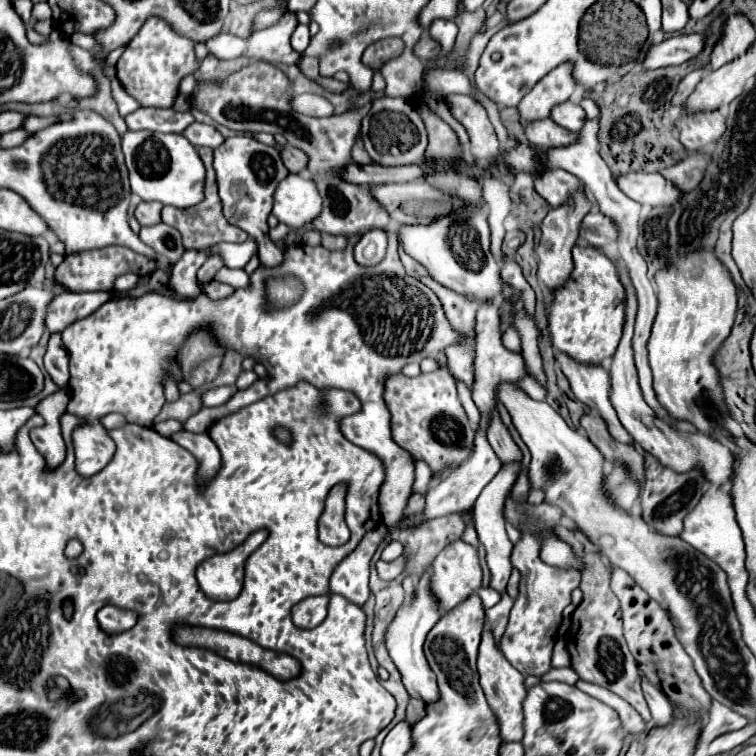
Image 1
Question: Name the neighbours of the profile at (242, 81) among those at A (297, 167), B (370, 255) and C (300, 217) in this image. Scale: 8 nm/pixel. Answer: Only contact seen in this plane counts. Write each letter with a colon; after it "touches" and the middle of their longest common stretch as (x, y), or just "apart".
A: touches (303, 153)
B: touches (370, 230)
C: touches (319, 195)

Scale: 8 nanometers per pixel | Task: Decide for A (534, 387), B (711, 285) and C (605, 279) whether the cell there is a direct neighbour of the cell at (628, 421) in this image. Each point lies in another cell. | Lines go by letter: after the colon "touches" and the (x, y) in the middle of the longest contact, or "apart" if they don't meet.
A: apart
B: touches (710, 436)
C: touches (624, 315)

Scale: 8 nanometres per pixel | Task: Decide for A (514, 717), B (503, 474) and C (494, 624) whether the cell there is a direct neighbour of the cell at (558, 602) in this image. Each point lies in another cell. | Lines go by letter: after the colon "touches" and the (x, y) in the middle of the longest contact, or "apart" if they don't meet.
A: touches (509, 660)
B: touches (510, 557)
C: touches (507, 620)

